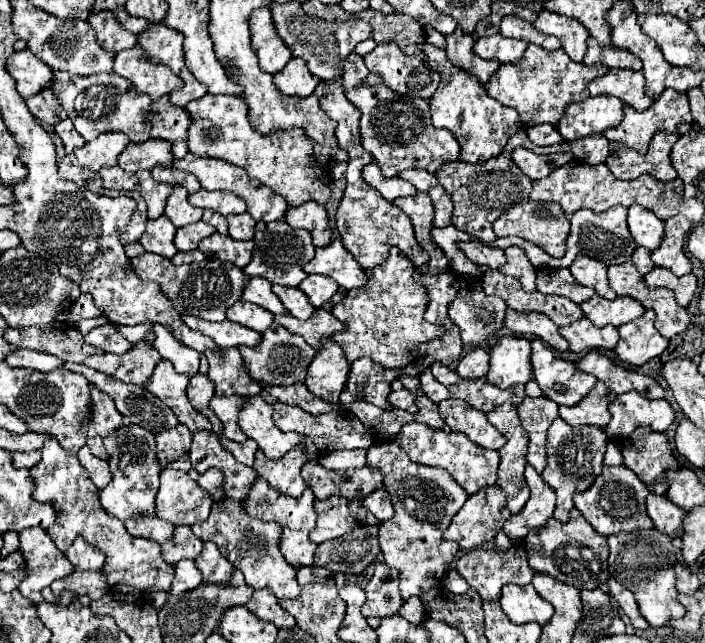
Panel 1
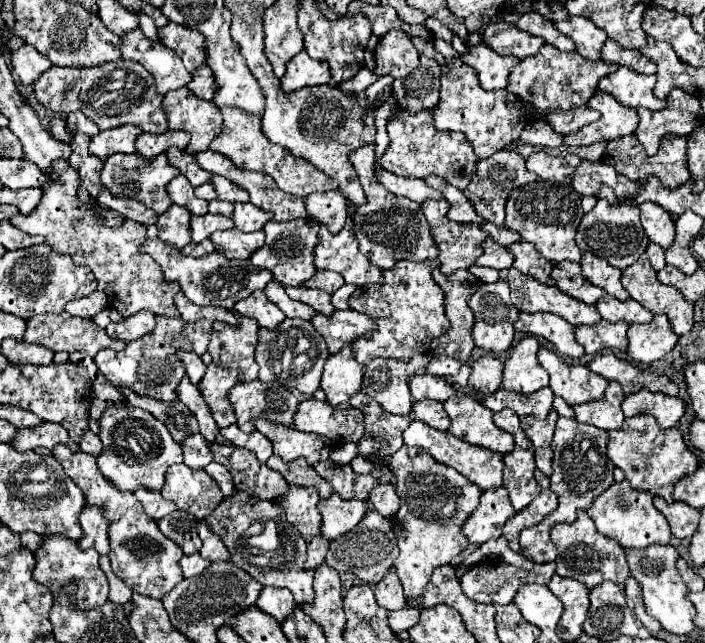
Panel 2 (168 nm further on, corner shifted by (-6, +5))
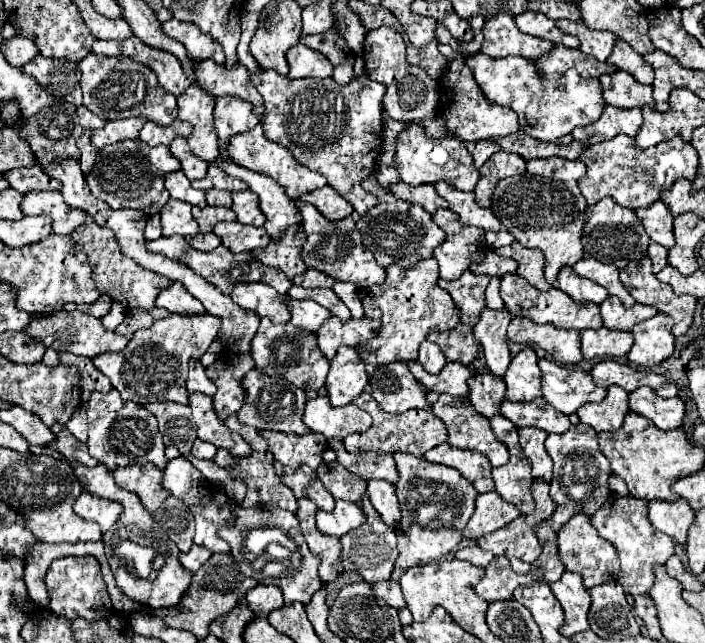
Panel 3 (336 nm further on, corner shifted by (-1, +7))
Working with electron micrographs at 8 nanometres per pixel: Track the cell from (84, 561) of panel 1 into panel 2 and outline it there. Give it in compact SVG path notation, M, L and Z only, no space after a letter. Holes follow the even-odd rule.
M85 505L81 515L79 515L79 523L83 527L83 539L77 541L77 545L81 549L97 549L101 555L109 553L109 539L107 539L107 519L103 517L103 511L91 505Z

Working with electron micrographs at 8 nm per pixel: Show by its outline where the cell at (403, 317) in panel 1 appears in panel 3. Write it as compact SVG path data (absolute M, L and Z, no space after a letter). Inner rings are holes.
M430 257L414 263L408 269L398 265L388 265L386 281L382 285L358 291L364 313L368 317L378 317L382 321L378 337L358 347L358 355L364 363L382 365L390 361L404 361L404 363L414 361L418 359L418 349L426 333L448 331L458 325L458 309L454 307L448 291L440 289L436 281L438 281L438 261Z

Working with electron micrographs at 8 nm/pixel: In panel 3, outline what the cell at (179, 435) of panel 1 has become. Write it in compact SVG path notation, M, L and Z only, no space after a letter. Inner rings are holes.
M196 439L194 445L192 445L192 455L196 459L212 459L214 453L216 453L216 447L212 443L206 443L206 441Z

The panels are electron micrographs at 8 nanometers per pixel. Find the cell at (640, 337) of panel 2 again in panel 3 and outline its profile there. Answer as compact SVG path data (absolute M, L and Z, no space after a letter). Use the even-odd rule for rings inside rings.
M658 313L656 317L634 325L634 345L626 355L628 361L640 367L654 367L668 359L674 351L674 335L670 333L670 329L672 319L664 313Z

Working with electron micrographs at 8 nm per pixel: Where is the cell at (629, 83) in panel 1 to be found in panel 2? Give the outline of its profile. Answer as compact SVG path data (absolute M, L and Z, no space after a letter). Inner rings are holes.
M627 67L603 77L599 81L599 91L613 95L625 107L645 107L651 111L661 111L667 107L667 101L661 101L653 95L655 75L641 75Z

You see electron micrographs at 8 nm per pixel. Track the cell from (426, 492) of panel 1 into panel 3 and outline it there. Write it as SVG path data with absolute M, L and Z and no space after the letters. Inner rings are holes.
M394 453L394 461L400 473L396 493L402 509L402 519L396 525L400 553L396 567L408 569L438 561L452 553L462 541L462 529L474 513L474 499L478 491L460 471L454 471L454 467L436 465L408 453Z

